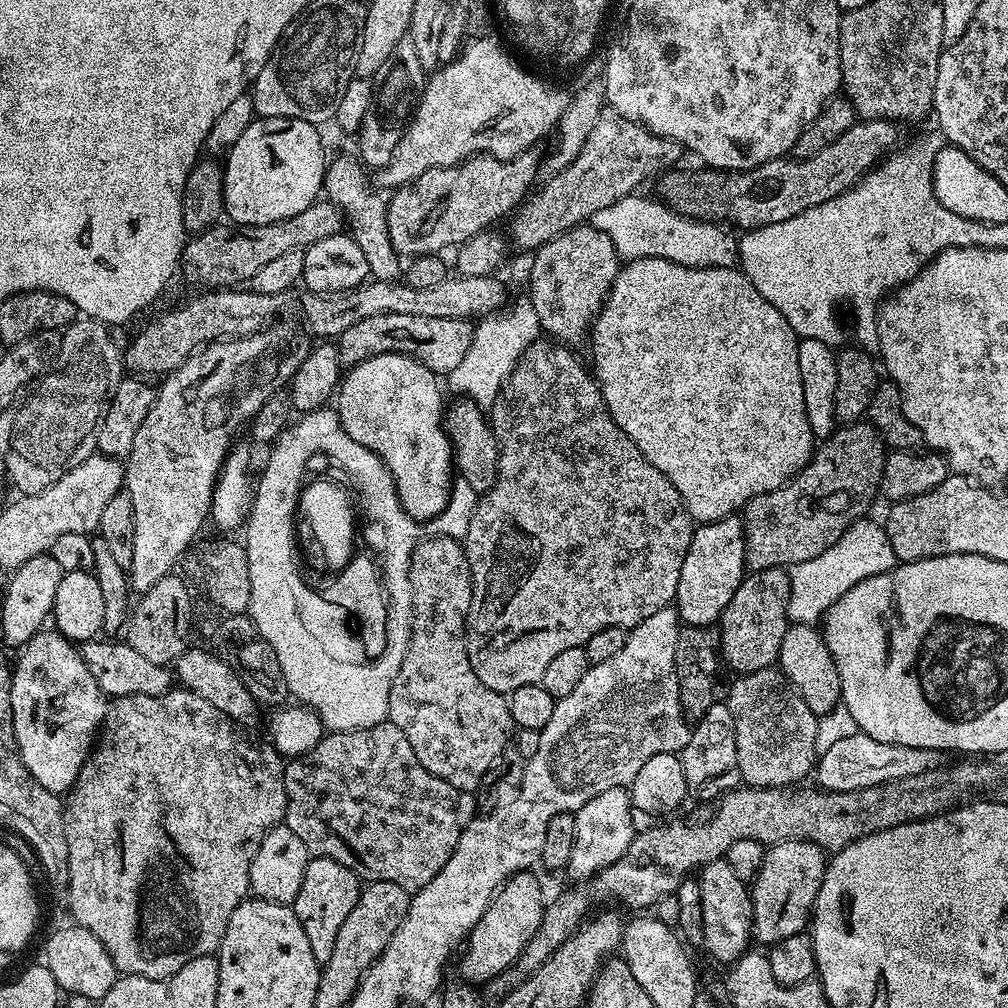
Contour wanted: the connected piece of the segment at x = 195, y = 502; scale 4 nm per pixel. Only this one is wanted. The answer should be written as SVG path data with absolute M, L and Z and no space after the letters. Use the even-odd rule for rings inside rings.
M288 324L267 328L257 330L251 336L205 344L159 381L156 401L150 406L150 414L146 414L146 422L142 422L142 426L138 426L138 434L134 434L134 446L126 457L124 470L126 490L130 494L130 502L134 502L134 562L127 569L133 593L150 590L158 578L175 569L172 567L179 562L180 555L199 534L204 520L206 524L209 519L216 479L220 477L220 467L234 444L232 435L243 424L245 427L262 402L266 402L270 394L281 391L298 370L301 357L309 347L309 337Z

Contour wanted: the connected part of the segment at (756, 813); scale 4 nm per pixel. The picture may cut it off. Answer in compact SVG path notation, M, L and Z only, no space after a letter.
M987 759L957 760L960 760L957 764L948 762L934 770L926 770L926 774L914 774L914 778L884 781L849 792L807 792L804 786L737 786L731 792L725 792L711 807L697 807L700 809L688 821L656 822L645 832L644 829L637 831L626 854L592 877L587 885L588 896L596 904L603 900L617 900L628 908L636 908L632 910L648 910L655 905L658 894L675 893L680 883L704 865L721 859L730 846L742 842L742 838L750 838L765 846L777 844L780 840L809 840L825 853L835 854L875 832L950 812L976 794L971 792L979 788L991 789L1001 779L999 770L984 761Z

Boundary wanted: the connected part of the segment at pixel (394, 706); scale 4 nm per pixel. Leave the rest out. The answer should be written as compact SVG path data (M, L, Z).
M436 534L433 537L433 540L421 539L416 547L412 549L412 555L408 562L408 576L412 580L412 634L408 638L408 649L402 658L402 666L398 666L398 674L394 678L394 686L390 686L388 720L394 726L398 726L398 730L402 730L402 734L406 734L410 746L414 746L414 754L418 754L418 762L422 766L426 766L426 770L430 770L430 774L442 778L442 782L450 782L450 786L458 786L458 790L475 793L483 785L484 777L496 765L496 760L504 753L505 748L509 747L510 741L514 736L514 725L510 714L510 706L508 705L508 696L503 692L490 690L490 686L482 686L482 682L478 682L478 674L474 674L474 666L470 666L466 639L466 621L468 607L472 605L472 575L470 574L470 562L464 553L464 545L454 536Z

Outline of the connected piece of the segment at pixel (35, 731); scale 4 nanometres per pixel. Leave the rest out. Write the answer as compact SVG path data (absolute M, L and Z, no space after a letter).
M41 630L19 649L17 656L20 657L14 660L10 690L16 748L20 751L26 770L30 770L30 774L34 774L34 778L42 782L46 790L57 794L67 793L88 761L88 754L94 747L108 712L109 697L105 696L98 682L94 682L94 674L86 670L86 662L80 657L79 647L60 632Z

